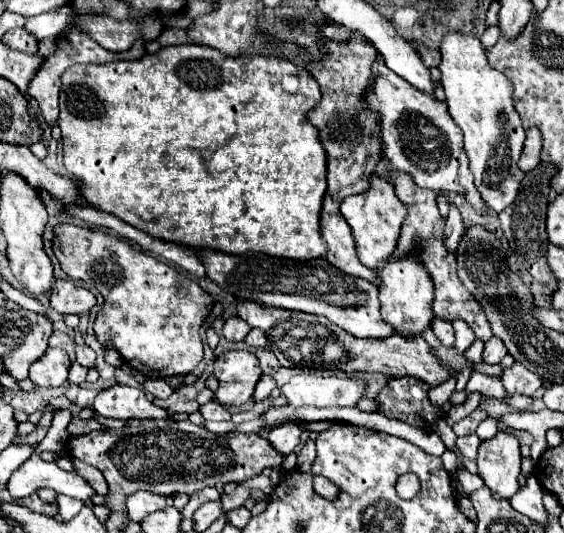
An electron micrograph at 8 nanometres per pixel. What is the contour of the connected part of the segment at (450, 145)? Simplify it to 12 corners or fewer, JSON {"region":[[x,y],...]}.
{"region":[[382,60],[366,104],[390,164],[486,212],[442,100]]}

